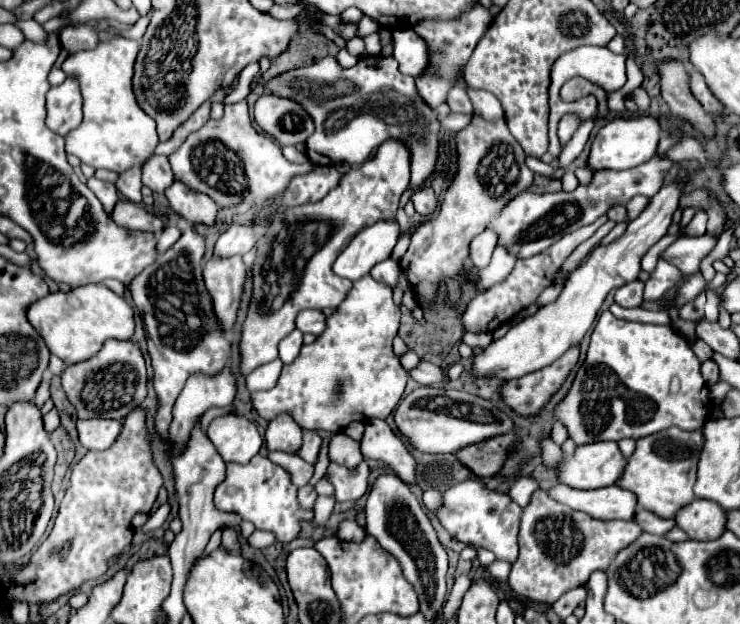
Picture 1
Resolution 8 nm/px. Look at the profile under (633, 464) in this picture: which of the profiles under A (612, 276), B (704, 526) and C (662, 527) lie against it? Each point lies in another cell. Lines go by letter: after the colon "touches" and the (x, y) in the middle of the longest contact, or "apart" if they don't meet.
A: apart
B: touches (683, 506)
C: touches (655, 512)

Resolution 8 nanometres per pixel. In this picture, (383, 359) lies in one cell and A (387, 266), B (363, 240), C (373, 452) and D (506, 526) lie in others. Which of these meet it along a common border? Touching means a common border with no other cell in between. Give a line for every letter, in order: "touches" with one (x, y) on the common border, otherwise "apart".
A: touches (380, 282)
B: touches (360, 277)
C: touches (375, 418)
D: apart

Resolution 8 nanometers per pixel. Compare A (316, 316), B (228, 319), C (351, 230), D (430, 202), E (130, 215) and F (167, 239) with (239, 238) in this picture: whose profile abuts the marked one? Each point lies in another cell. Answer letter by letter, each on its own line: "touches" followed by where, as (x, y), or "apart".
A: apart
B: touches (228, 256)
C: touches (258, 237)
D: apart
E: apart
F: apart

